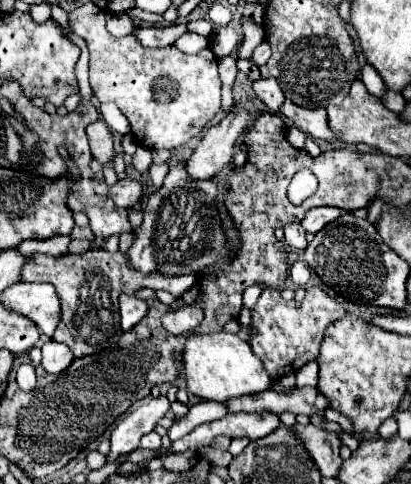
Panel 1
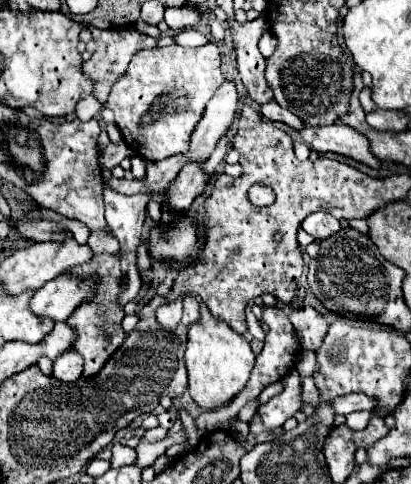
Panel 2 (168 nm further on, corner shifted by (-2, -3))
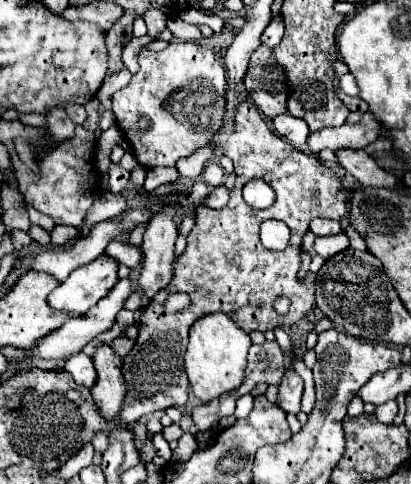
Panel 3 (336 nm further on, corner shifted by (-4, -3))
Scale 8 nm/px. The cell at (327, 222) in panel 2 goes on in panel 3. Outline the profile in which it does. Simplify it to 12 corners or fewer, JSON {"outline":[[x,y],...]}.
{"outline":[[315,218],[311,232],[317,236],[339,234],[341,228],[335,220]]}

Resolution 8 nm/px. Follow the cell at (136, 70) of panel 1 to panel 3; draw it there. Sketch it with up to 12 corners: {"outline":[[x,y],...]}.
{"outline":[[141,50],[111,96],[143,168],[211,146],[227,104],[213,50]]}

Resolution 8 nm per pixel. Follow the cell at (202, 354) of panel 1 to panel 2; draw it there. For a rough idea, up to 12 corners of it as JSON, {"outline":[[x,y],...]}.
{"outline":[[209,312],[189,328],[189,394],[205,410],[247,384],[255,354]]}

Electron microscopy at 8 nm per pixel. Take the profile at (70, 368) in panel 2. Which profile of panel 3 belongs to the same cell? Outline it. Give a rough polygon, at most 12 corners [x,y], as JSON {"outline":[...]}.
{"outline":[[83,352],[65,362],[75,382],[91,388],[97,380],[93,360]]}

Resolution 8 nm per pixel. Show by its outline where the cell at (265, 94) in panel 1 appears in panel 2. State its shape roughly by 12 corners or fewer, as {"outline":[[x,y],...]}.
{"outline":[[275,100],[261,104],[261,114],[301,130],[301,118]]}

